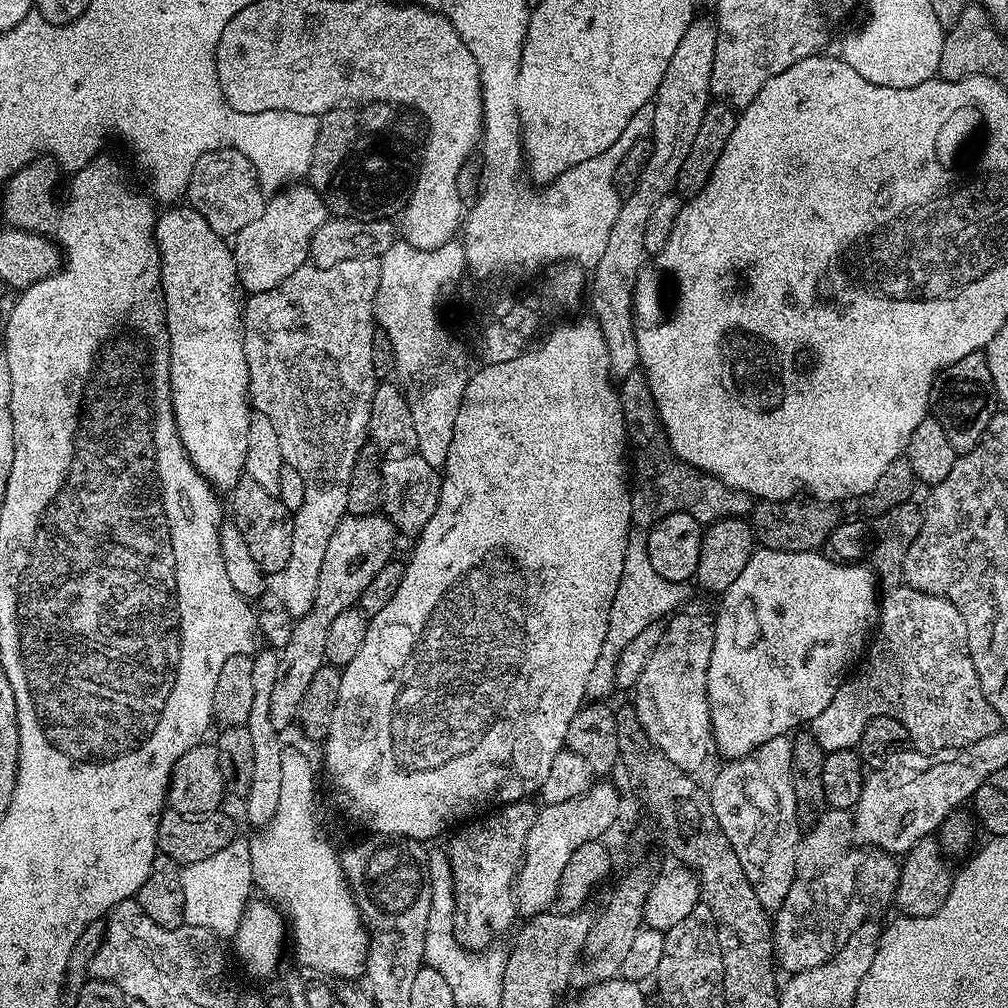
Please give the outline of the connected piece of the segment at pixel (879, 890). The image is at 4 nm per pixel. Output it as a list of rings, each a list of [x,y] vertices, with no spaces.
[[[828,808],[821,812],[815,824],[803,833],[798,856],[796,878],[783,906],[775,913],[772,926],[774,960],[788,974],[810,970],[831,960],[861,923],[869,919],[872,904],[884,904],[887,900],[889,903],[895,897],[900,877],[900,864],[895,855],[854,842],[854,816],[843,808]]]

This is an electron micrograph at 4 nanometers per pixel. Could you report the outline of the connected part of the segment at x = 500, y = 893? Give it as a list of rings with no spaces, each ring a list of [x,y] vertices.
[[[523,799],[503,805],[500,811],[504,812],[496,812],[485,820],[473,819],[468,822],[473,824],[466,825],[461,832],[451,833],[452,841],[446,847],[446,855],[456,894],[454,930],[456,940],[463,948],[487,949],[499,932],[517,923],[516,874],[524,858],[526,834],[530,834],[530,826],[534,826],[538,811],[537,805],[528,803],[532,802]]]

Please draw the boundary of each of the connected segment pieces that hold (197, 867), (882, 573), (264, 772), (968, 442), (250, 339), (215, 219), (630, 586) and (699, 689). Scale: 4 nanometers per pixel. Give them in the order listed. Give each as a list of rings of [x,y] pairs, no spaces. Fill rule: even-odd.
[[[237,836],[225,849],[200,862],[185,865],[181,872],[185,923],[210,930],[222,940],[233,939],[247,908],[250,888],[254,885],[251,841]]]
[[[909,502],[902,506],[894,506],[894,510],[883,512],[881,516],[869,515],[867,519],[845,519],[841,522],[830,534],[826,545],[827,551],[840,562],[867,561],[874,569],[875,575],[882,581],[883,587],[885,584],[885,589],[891,590],[904,579],[906,554],[914,538],[918,538],[924,513],[919,503]]]
[[[260,650],[252,656],[250,674],[254,681],[254,702],[250,706],[250,718],[247,727],[254,746],[254,778],[250,790],[243,801],[244,812],[256,830],[263,829],[274,818],[274,810],[278,810],[278,794],[282,783],[282,754],[285,745],[280,744],[281,733],[270,722],[270,694],[274,691],[274,678],[278,678],[280,652],[276,650]]]
[[[983,351],[958,358],[958,362],[954,362],[937,376],[932,386],[930,414],[935,420],[942,422],[942,430],[946,430],[946,438],[950,438],[950,446],[954,446],[958,454],[974,450],[986,426],[990,426],[990,418],[997,411],[994,378],[990,378],[988,357]]]
[[[375,256],[350,258],[350,262],[338,262],[338,266],[329,268],[318,268],[309,262],[294,270],[274,290],[251,293],[244,300],[244,349],[251,407],[270,418],[278,434],[278,446],[282,446],[285,465],[298,470],[302,482],[306,482],[306,498],[292,518],[294,547],[280,584],[282,607],[293,618],[304,616],[314,606],[322,558],[326,558],[330,534],[334,534],[338,522],[347,513],[347,491],[355,460],[369,439],[370,406],[378,383],[372,353],[378,331],[375,294],[379,272],[380,261]]]
[[[219,148],[204,152],[192,167],[186,200],[193,210],[206,218],[206,222],[210,222],[210,230],[214,230],[214,234],[234,238],[249,222],[256,221],[262,215],[266,194],[256,181],[252,163],[238,149]]]
[[[633,527],[628,534],[626,558],[622,562],[622,578],[610,606],[606,642],[602,642],[602,654],[598,662],[594,662],[594,670],[590,670],[590,678],[586,678],[586,697],[589,701],[611,701],[612,692],[617,691],[616,667],[622,650],[626,650],[626,646],[630,646],[630,642],[634,642],[634,638],[638,638],[638,634],[646,630],[646,626],[659,624],[665,618],[671,617],[681,607],[679,604],[687,598],[686,589],[684,584],[671,584],[658,574],[658,570],[654,570],[654,566],[650,566],[648,533],[645,529]]]
[[[683,612],[664,624],[662,642],[650,654],[650,662],[646,662],[646,670],[642,670],[642,678],[636,683],[634,703],[638,722],[650,734],[650,742],[685,774],[696,774],[708,760],[708,748],[710,752],[713,747],[706,670],[710,666],[710,650],[714,650],[714,628],[702,617]]]

